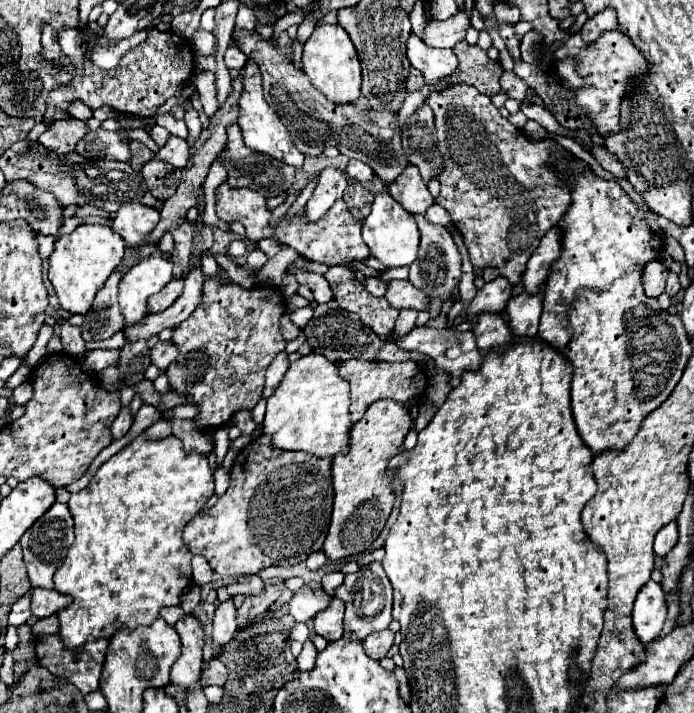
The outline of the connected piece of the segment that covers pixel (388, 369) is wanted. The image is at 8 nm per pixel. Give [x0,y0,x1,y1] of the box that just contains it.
[340,360,426,422]

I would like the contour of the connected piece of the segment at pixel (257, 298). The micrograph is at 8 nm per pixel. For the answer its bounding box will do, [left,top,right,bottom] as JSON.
[166,276,286,428]

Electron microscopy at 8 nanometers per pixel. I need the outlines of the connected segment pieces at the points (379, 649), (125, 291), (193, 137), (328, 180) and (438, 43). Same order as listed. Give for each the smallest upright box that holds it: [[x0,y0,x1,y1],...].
[[366,630,394,660],[118,250,172,326],[184,106,202,146],[306,166,348,222],[422,10,470,48]]

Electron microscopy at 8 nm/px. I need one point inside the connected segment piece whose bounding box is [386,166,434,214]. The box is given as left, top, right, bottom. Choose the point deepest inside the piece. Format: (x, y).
(410, 190)

